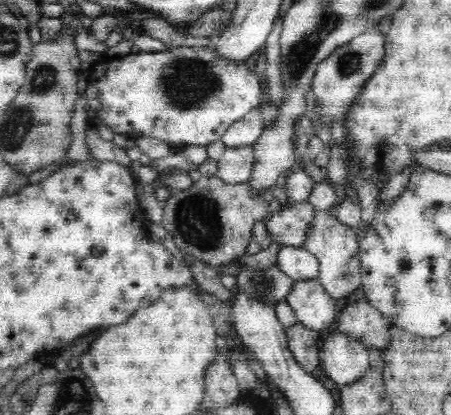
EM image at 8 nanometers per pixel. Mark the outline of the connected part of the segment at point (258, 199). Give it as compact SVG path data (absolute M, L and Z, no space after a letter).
M202 176L189 188L176 191L163 205L163 227L173 237L173 241L180 251L188 258L196 258L213 268L232 263L246 254L246 247L252 241L254 225L268 216L268 201L262 198L248 182L229 184L217 176Z

